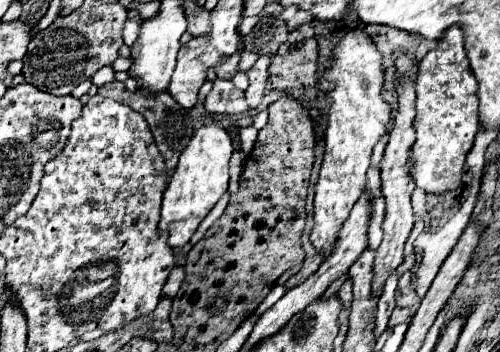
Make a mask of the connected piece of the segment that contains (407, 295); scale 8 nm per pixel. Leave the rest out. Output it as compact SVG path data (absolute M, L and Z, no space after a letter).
M405 272L399 278L399 288L397 288L397 294L395 294L395 302L397 302L399 308L411 308L419 302L419 296L415 294L415 290L411 286L411 272Z

